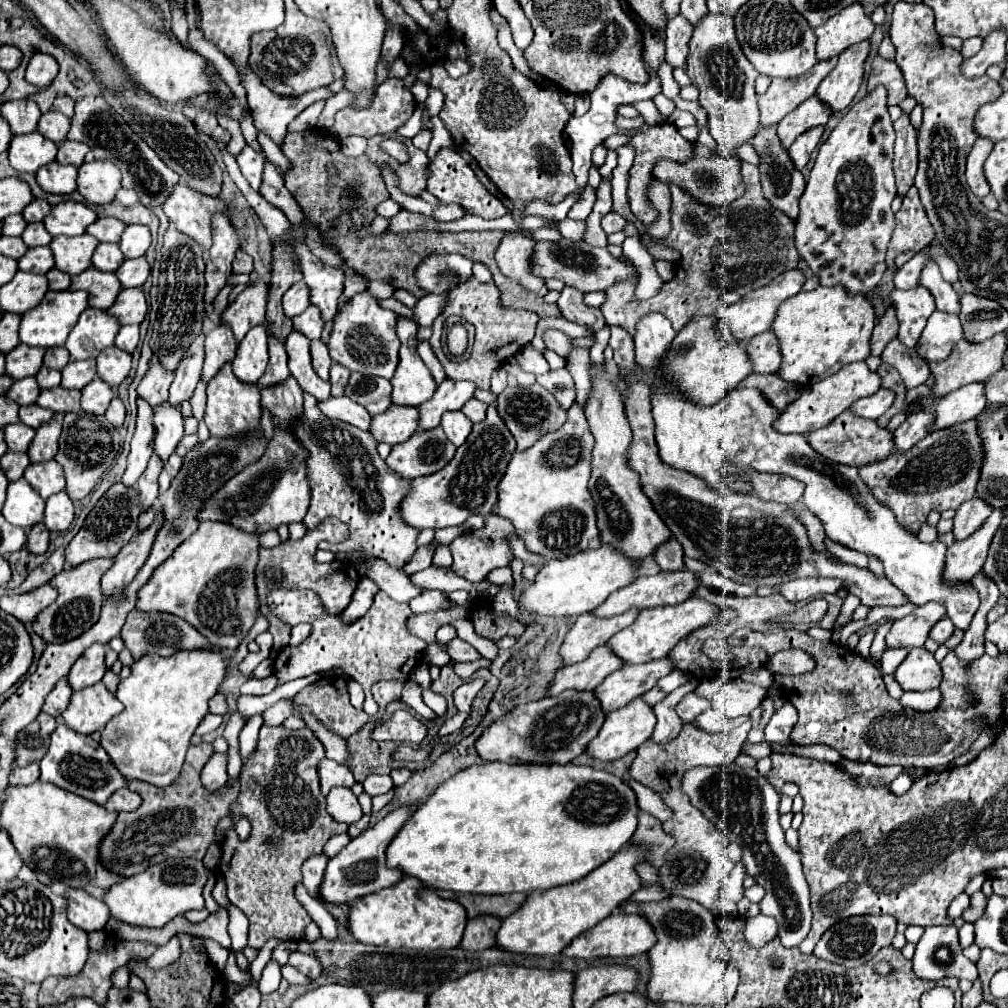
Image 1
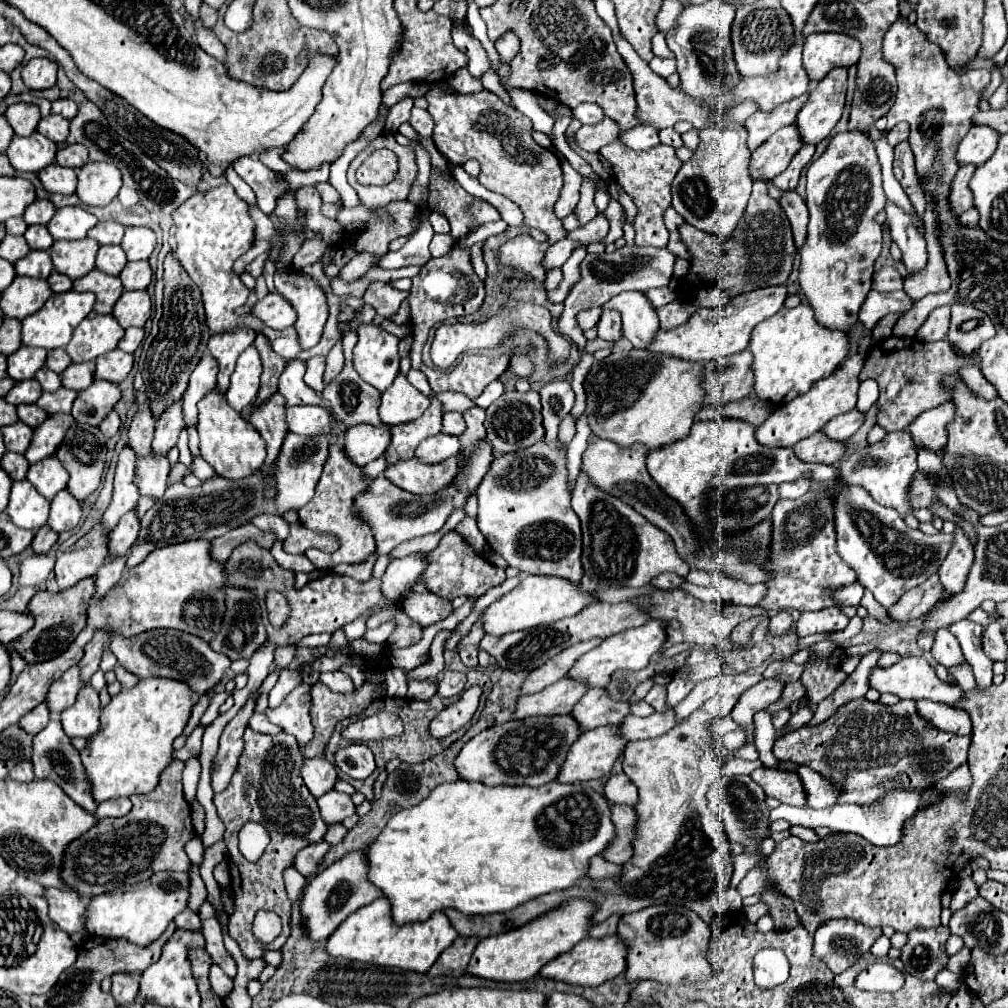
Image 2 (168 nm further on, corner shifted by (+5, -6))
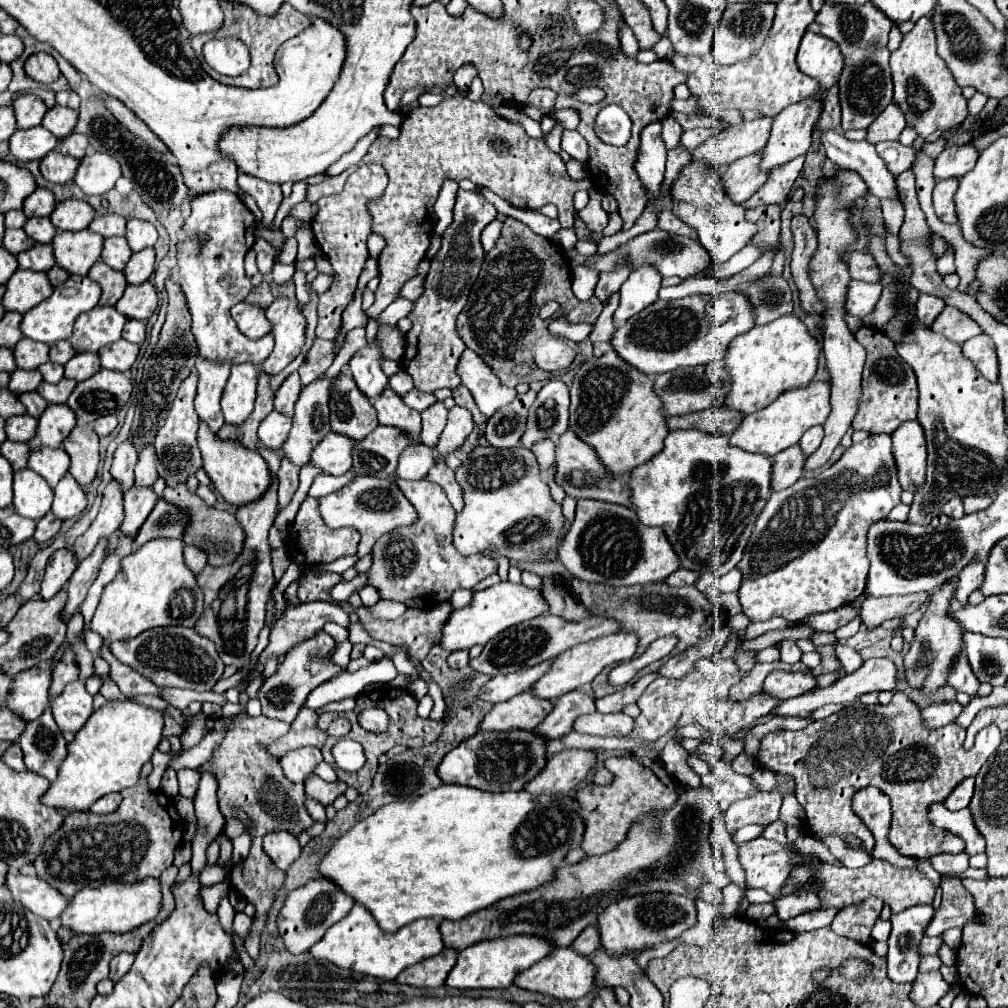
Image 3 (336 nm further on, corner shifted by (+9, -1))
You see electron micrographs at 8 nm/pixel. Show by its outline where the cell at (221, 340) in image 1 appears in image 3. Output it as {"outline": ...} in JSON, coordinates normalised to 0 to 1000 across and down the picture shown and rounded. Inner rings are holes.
{"outline":[[[191,369],[178,385],[176,395],[168,407],[168,413],[164,417],[164,423],[154,433],[154,450],[156,450],[156,470],[164,476],[166,482],[178,482],[186,478],[188,472],[193,472],[193,468],[199,464],[199,448],[195,442],[195,427],[197,427],[197,415],[191,407],[191,391],[195,389],[195,371]]]}

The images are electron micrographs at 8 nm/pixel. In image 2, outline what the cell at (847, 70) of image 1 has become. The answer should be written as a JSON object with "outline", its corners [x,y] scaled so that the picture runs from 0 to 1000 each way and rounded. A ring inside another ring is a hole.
{"outline":[[[840,66],[826,68],[818,78],[814,78],[807,86],[803,100],[793,110],[789,120],[799,142],[811,144],[826,130],[838,106],[838,90]]]}

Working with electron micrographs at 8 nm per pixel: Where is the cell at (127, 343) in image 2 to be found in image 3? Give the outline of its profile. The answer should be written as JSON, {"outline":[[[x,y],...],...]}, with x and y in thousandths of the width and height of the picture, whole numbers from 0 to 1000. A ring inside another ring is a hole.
{"outline":[[[128,317],[122,327],[122,335],[132,341],[142,341],[144,337],[144,319],[142,317]]]}

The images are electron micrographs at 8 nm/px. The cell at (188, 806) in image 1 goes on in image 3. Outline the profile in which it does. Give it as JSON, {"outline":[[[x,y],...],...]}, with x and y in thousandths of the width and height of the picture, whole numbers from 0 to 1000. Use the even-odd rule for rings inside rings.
{"outline":[[[146,756],[140,762],[138,774],[134,780],[120,784],[122,796],[112,808],[92,808],[92,806],[68,806],[57,825],[53,825],[41,841],[41,847],[33,853],[35,865],[41,873],[45,873],[49,879],[53,879],[57,885],[61,885],[64,891],[72,891],[72,887],[80,881],[96,881],[112,875],[134,875],[142,871],[158,871],[158,867],[172,857],[174,841],[182,833],[182,815],[174,804],[174,798],[170,792],[166,792],[162,786],[148,786],[144,780],[144,772],[150,764],[150,758]]]}

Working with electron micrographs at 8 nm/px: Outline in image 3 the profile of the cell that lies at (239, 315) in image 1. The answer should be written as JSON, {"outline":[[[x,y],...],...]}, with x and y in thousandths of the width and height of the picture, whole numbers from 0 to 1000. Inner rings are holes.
{"outline":[[[195,357],[193,365],[197,369],[193,409],[201,419],[205,419],[207,427],[215,431],[217,425],[223,421],[219,405],[217,405],[217,397],[219,397],[223,381],[225,381],[229,363],[211,363],[211,359]]]}

